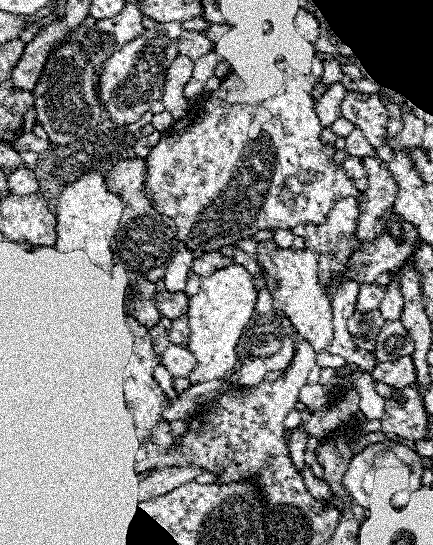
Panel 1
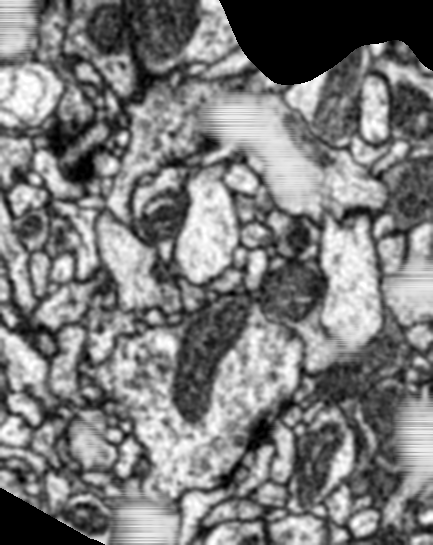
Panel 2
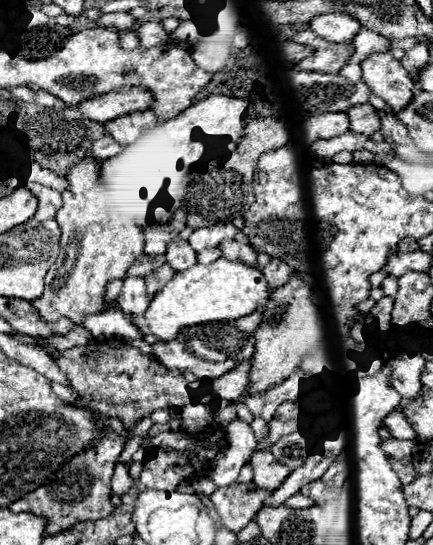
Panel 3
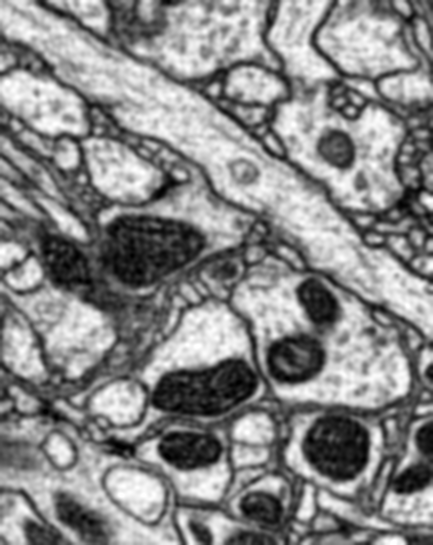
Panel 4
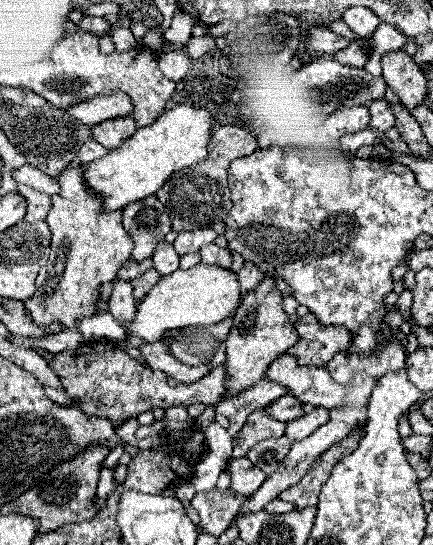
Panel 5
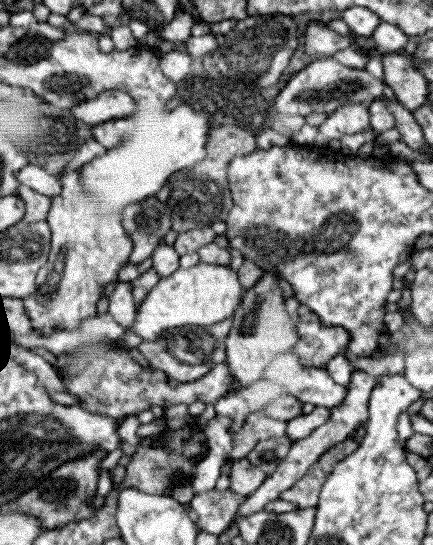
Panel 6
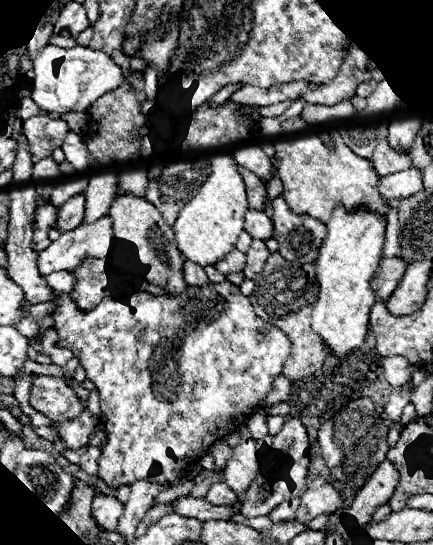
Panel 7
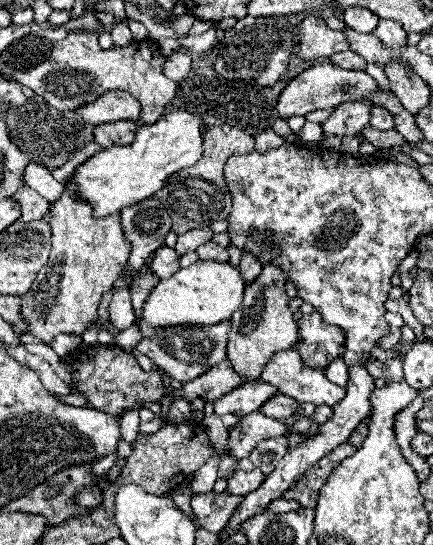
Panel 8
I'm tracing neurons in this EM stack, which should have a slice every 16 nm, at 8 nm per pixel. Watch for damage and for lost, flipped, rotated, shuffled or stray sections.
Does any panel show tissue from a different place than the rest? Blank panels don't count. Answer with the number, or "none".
4

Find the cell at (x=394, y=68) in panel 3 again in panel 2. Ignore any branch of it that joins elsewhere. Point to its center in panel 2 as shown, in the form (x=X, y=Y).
(x=305, y=531)

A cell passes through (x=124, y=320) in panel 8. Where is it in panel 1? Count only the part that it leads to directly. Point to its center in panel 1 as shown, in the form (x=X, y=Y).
(x=180, y=361)

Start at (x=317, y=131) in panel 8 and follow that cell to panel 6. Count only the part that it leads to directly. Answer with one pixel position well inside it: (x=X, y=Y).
(x=307, y=135)

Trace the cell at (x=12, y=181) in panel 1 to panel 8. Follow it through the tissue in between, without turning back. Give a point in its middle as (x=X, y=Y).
(x=178, y=65)

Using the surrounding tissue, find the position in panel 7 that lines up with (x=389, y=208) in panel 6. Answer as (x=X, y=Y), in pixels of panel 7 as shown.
(x=148, y=434)

